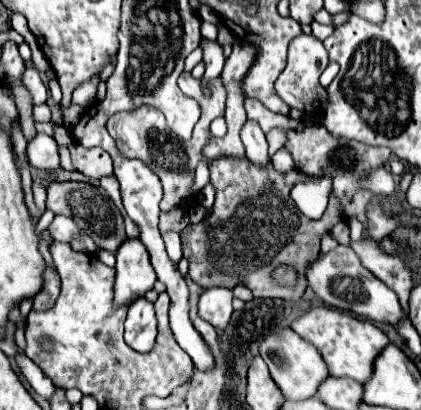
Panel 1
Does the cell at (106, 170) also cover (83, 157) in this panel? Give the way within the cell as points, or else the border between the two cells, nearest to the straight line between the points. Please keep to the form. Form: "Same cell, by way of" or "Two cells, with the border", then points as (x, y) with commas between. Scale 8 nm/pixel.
Same cell, by way of (92, 164)

